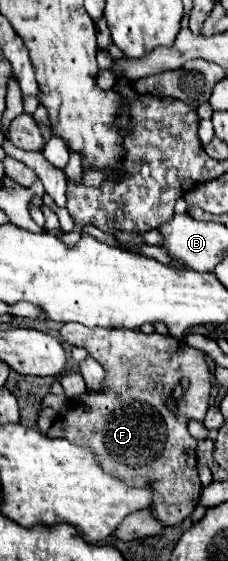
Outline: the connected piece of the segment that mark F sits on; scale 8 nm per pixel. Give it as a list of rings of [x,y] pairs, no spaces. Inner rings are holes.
[[[66,322],[60,328],[60,338],[72,346],[82,346],[106,368],[102,392],[86,392],[80,398],[68,400],[68,412],[58,416],[48,430],[52,438],[66,438],[78,446],[90,446],[108,474],[128,482],[144,484],[156,490],[152,514],[166,526],[180,524],[198,504],[202,482],[196,472],[196,440],[188,428],[174,428],[174,418],[188,424],[188,420],[204,420],[210,400],[212,372],[206,364],[206,354],[176,342],[172,336],[142,334],[128,328],[88,328],[78,322]],[[182,378],[190,380],[178,410],[166,406],[172,388]]]

